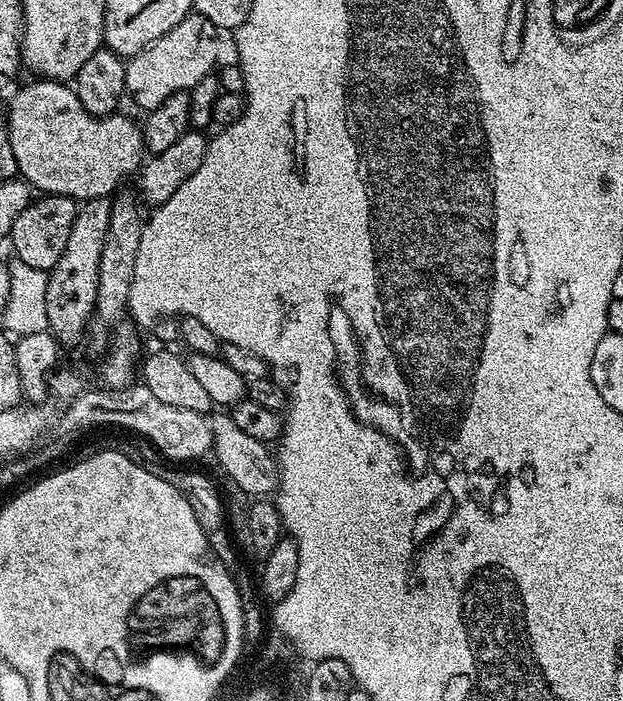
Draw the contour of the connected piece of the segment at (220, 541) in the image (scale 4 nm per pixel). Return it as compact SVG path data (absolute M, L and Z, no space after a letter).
M124 440L118 444L119 451L127 454L136 464L158 474L158 478L162 478L162 482L170 482L170 486L174 486L174 490L178 490L182 494L182 498L186 498L186 502L190 502L190 510L194 510L194 518L198 518L198 526L202 526L202 534L206 534L206 542L211 546L213 554L224 564L235 565L238 549L230 535L230 524L226 516L224 520L224 504L220 501L220 492L216 489L215 482L200 472L191 472L188 469L191 467L177 466L175 463L169 462L159 452L149 450L143 443L132 440Z

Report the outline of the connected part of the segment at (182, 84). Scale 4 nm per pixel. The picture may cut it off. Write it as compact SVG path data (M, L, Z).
M189 14L162 38L158 38L149 48L142 49L137 56L125 63L124 86L127 95L143 110L157 108L170 94L188 92L202 78L213 75L220 56L220 40L214 22L195 14Z

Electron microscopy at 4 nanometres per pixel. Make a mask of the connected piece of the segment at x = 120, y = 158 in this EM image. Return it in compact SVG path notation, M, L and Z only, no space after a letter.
M33 79L33 84L20 88L6 105L10 146L14 150L16 171L37 193L68 196L77 202L111 197L127 176L135 177L145 159L144 133L141 125L128 116L91 116L78 102L75 87L59 80Z

